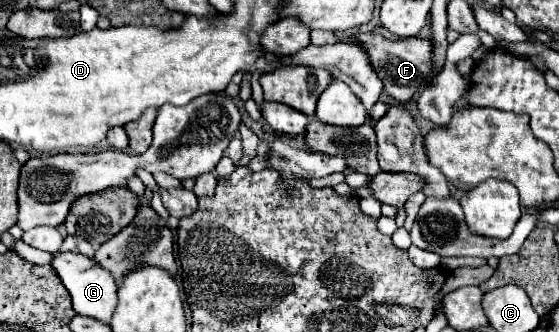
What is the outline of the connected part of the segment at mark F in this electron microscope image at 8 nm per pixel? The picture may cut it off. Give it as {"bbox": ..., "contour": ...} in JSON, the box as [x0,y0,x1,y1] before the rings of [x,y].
{"bbox":[355,34,431,104],"contour":[[[355,34],[355,42],[367,52],[369,62],[373,70],[377,70],[377,76],[383,80],[385,92],[395,98],[397,102],[405,104],[413,98],[413,94],[427,84],[429,74],[431,74],[431,40],[421,40],[421,38],[405,38],[405,40],[387,40],[381,34]]]}

